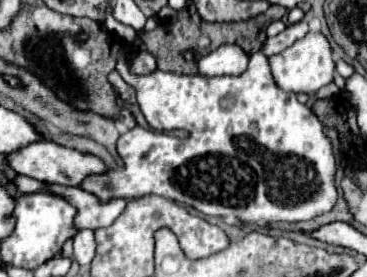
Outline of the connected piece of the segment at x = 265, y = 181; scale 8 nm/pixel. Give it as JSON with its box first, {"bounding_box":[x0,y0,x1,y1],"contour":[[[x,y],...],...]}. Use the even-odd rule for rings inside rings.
{"bounding_box":[79,50,337,222],"contour":[[[123,50],[122,56],[120,56],[116,70],[119,70],[119,74],[123,76],[123,80],[127,84],[131,84],[135,90],[137,90],[137,102],[141,106],[141,112],[145,114],[151,130],[145,130],[145,128],[133,128],[131,132],[125,132],[117,146],[119,146],[119,156],[123,158],[125,166],[121,170],[107,170],[105,174],[91,174],[87,178],[83,178],[83,182],[79,184],[81,190],[93,194],[101,204],[107,204],[115,198],[123,198],[123,200],[135,200],[143,194],[157,194],[157,196],[165,196],[169,200],[177,200],[181,204],[187,204],[187,206],[193,206],[197,208],[199,212],[207,214],[207,216],[221,216],[221,218],[237,218],[241,222],[301,222],[301,220],[311,220],[327,210],[333,208],[335,200],[337,200],[337,188],[333,184],[333,178],[335,178],[335,156],[333,156],[333,146],[329,142],[329,138],[323,134],[323,126],[321,122],[317,120],[317,116],[305,106],[305,104],[299,104],[297,96],[291,94],[291,92],[283,92],[273,80],[271,80],[271,70],[269,70],[269,64],[267,64],[267,56],[259,50],[251,56],[251,62],[249,62],[249,68],[239,74],[239,76],[217,76],[217,78],[199,78],[197,76],[183,76],[183,74],[173,74],[173,72],[153,72],[149,76],[133,76],[129,72],[129,66],[127,65],[129,53],[127,50]],[[167,130],[187,130],[189,132],[189,138],[187,140],[181,140],[181,138],[175,138],[175,136],[169,136],[165,134]]]}

